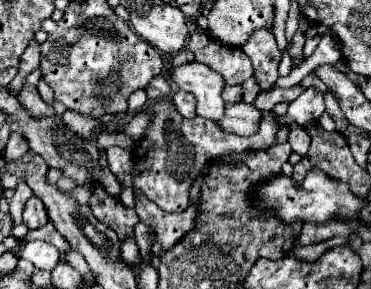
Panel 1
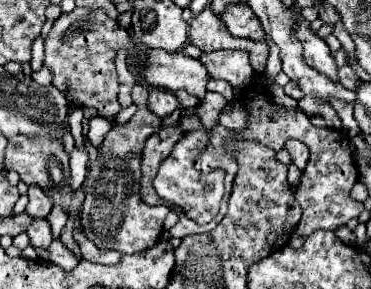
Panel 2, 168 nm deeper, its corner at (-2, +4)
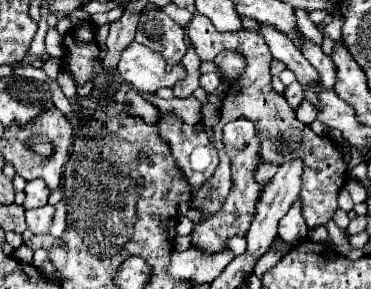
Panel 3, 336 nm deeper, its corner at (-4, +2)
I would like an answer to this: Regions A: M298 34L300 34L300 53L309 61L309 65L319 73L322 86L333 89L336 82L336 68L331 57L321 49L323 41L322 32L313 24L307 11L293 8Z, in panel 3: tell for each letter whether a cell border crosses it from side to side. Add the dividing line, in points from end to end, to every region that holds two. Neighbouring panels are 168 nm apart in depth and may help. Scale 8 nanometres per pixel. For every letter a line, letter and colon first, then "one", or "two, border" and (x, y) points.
A: two, border (298, 31), (309, 38), (320, 45)

